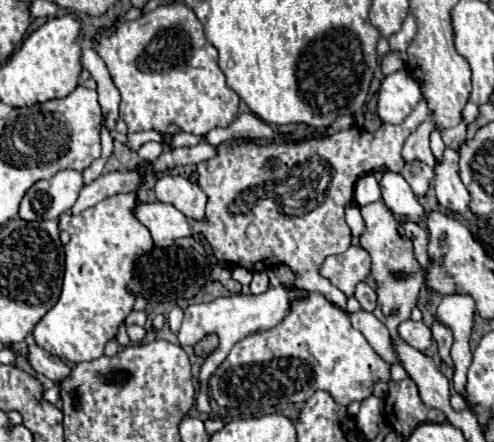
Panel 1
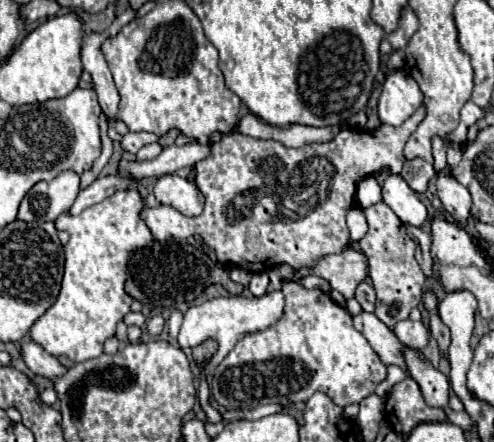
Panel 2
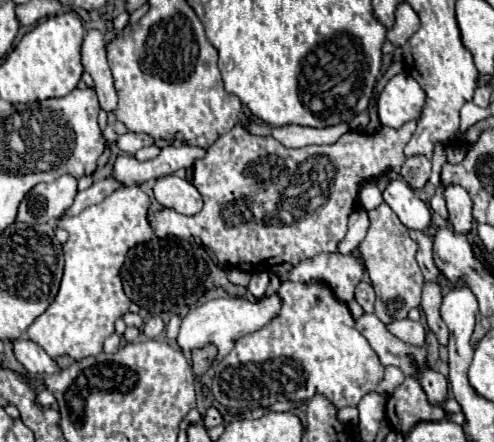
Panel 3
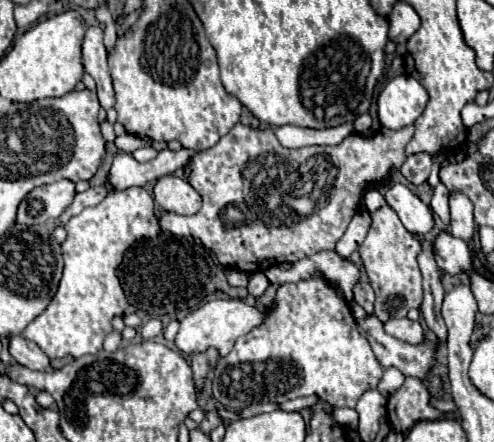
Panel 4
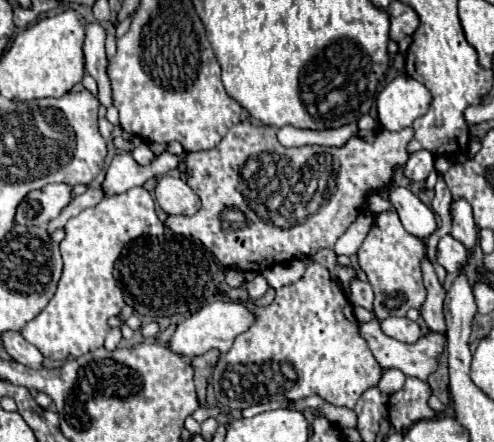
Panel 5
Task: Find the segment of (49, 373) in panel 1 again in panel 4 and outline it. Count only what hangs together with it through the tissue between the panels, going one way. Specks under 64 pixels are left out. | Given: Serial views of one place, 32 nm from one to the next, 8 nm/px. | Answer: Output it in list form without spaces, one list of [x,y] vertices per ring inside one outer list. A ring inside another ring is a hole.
[[[6,336],[6,340],[8,340],[8,352],[18,364],[24,364],[26,368],[32,370],[36,368],[48,368],[48,372],[52,370],[48,356],[44,356],[44,352],[36,348],[36,344],[24,340],[22,336]]]

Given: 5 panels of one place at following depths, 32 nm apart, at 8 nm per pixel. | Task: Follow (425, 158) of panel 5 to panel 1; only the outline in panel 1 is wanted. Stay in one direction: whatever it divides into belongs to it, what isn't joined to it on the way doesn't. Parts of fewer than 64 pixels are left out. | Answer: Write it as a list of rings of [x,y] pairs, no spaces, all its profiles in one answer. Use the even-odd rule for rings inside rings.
[[[414,160],[414,162],[406,162],[406,166],[404,166],[404,170],[400,174],[410,184],[410,188],[416,192],[416,196],[422,198],[422,196],[426,196],[428,184],[434,178],[434,168],[420,162],[420,160]]]

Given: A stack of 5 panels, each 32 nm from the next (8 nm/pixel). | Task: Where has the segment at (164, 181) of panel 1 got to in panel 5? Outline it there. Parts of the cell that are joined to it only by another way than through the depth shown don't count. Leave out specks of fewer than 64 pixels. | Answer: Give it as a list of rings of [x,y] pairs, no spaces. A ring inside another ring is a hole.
[[[164,176],[156,186],[156,202],[166,214],[186,214],[192,216],[198,212],[200,198],[194,190],[182,180],[174,176]]]

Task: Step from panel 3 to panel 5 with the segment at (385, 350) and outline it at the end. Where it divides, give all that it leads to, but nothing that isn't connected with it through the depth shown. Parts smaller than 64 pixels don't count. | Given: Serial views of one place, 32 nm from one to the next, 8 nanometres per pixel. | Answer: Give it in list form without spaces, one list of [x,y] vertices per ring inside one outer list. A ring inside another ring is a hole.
[[[374,320],[368,322],[368,324],[360,324],[360,332],[362,332],[362,338],[368,342],[368,348],[372,350],[374,358],[378,360],[378,364],[382,368],[398,368],[406,376],[416,376],[420,380],[428,380],[428,376],[436,372],[440,356],[444,352],[444,344],[446,344],[446,336],[438,334],[438,332],[428,332],[416,344],[404,344],[404,342],[392,340],[388,336],[384,336],[384,332],[378,326],[378,322],[374,322]]]

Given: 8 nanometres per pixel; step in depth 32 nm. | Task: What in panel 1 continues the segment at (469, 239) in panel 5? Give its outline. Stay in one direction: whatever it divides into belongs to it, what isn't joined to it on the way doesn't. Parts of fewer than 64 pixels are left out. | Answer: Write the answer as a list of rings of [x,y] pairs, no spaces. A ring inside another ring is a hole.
[[[456,150],[444,152],[444,162],[440,166],[434,166],[436,196],[444,210],[448,210],[450,214],[466,216],[470,206],[470,194],[460,182],[460,176],[456,176],[456,168],[458,168],[458,152]]]

